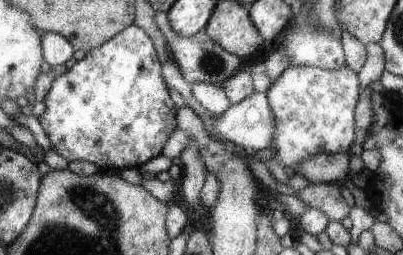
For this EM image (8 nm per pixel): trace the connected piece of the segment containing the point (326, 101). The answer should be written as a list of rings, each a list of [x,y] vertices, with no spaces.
[[[347,64],[338,70],[291,66],[274,80],[265,92],[276,120],[270,148],[289,176],[296,174],[296,166],[308,156],[349,152],[355,139],[355,108],[360,85],[358,74]]]

